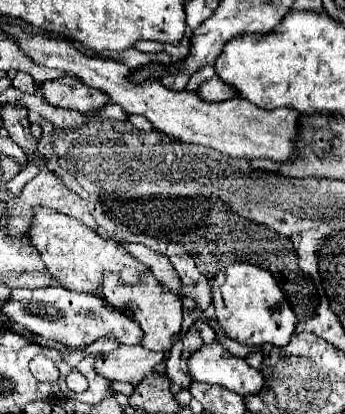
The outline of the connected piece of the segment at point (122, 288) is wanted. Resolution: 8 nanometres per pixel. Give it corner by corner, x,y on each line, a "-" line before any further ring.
149,270
149,272
143,272
139,276
139,280
135,284
127,284
119,278
119,274
111,274
111,272
105,272
103,276
103,288
101,288
105,300
115,306
115,308
129,308
133,320
141,326
141,330
145,332
143,336
143,346
145,348
151,348
151,350
165,350
169,352
171,350
171,336
177,334
181,330
181,324
183,324
183,310
181,310
181,300
179,296
175,296
169,288
165,288
157,278
155,274

